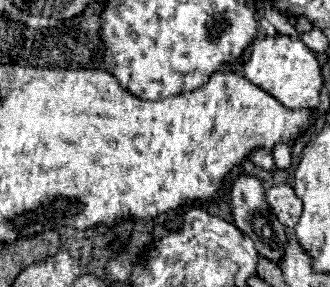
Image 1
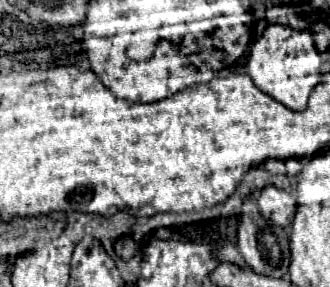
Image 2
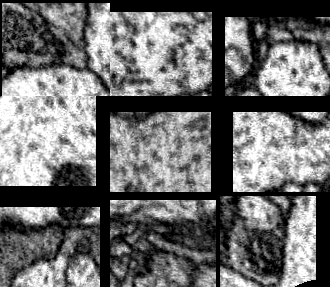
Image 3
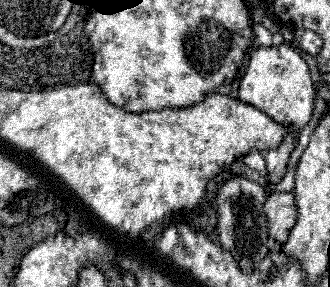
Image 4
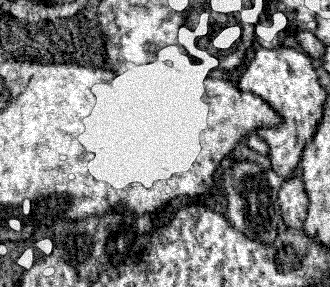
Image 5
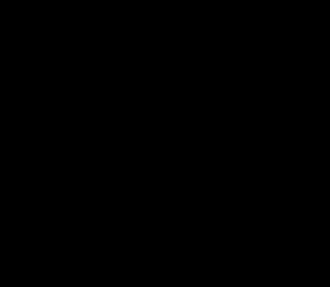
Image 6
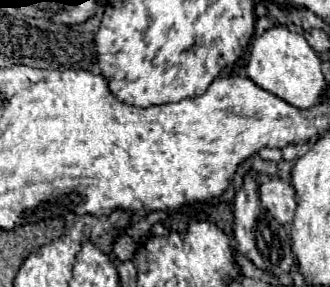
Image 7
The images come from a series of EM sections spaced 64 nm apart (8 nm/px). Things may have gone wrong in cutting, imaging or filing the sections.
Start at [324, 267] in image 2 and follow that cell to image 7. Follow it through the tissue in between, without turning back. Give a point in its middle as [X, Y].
[321, 179]

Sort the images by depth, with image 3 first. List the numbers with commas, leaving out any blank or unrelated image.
3, 2, 7, 1, 4, 5

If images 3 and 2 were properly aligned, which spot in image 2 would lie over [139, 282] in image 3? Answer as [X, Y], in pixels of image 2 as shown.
[151, 280]

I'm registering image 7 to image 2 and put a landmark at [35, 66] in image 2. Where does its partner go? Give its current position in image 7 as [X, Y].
[37, 67]

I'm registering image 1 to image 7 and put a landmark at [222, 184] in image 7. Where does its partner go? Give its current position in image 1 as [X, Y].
[220, 190]

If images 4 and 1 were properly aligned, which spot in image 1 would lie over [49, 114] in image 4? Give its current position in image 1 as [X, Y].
[62, 92]

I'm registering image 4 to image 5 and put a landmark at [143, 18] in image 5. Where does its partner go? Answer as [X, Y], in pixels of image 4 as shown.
[137, 27]

